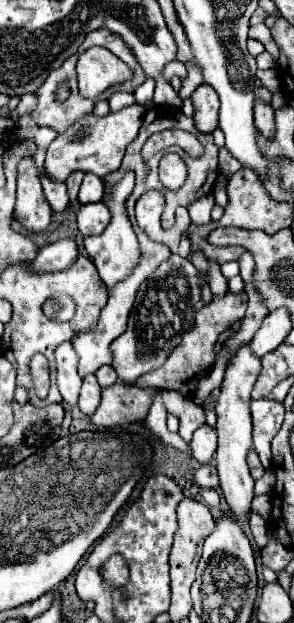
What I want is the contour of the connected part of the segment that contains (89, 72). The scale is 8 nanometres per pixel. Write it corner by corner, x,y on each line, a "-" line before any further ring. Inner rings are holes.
106,48
86,49
76,65
78,89
82,97
96,99
102,91
132,79
132,69

